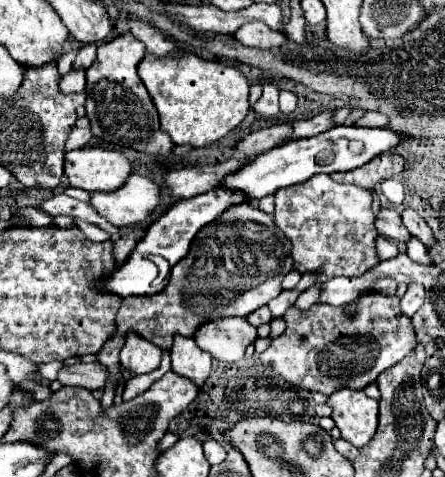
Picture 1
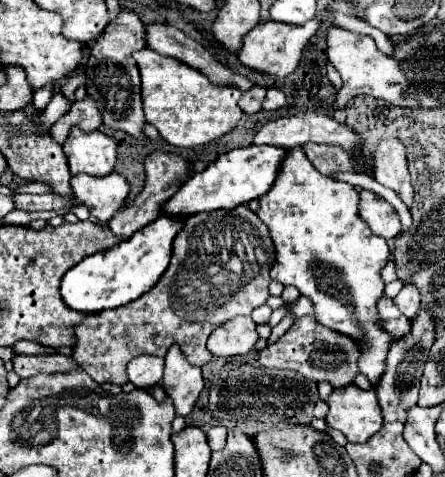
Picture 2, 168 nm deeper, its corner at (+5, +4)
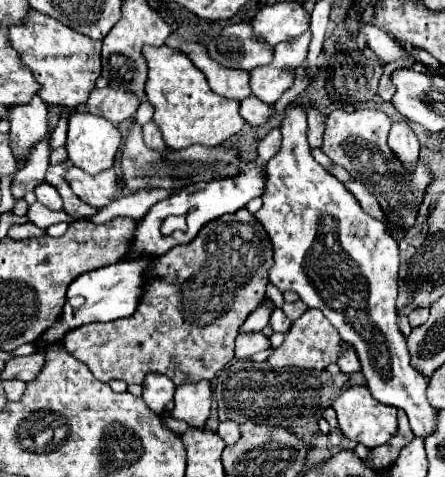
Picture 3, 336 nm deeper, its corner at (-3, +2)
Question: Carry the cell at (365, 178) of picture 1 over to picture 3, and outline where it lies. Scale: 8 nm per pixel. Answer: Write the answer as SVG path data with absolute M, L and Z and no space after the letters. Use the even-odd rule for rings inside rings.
M308 108L308 142L312 148L320 148L320 132L324 132L324 114L320 114L316 108Z

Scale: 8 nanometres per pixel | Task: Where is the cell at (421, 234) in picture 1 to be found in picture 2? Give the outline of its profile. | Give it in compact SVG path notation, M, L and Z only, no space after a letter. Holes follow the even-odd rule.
M382 140L374 152L376 156L376 168L374 178L398 192L400 200L410 208L412 206L412 186L410 186L410 174L406 166L406 152L404 146L398 140Z

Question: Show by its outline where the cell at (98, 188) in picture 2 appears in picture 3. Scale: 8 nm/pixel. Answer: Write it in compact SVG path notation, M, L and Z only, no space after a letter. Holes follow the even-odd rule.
M70 166L66 170L66 180L80 200L96 208L108 206L118 192L114 170L104 170L100 174L84 174L78 166Z

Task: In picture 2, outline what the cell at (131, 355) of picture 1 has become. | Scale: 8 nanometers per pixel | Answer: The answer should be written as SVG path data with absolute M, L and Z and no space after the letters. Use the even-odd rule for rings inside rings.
M148 354L134 356L128 362L128 368L126 368L130 382L136 384L136 388L142 388L142 390L158 384L162 370L164 370L164 358L148 356Z

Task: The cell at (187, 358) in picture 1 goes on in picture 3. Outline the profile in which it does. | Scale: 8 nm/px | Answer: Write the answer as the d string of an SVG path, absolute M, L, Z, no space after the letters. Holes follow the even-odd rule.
M202 380L198 384L182 384L176 388L174 394L174 410L172 418L184 420L190 428L204 428L206 420L210 418L210 382Z

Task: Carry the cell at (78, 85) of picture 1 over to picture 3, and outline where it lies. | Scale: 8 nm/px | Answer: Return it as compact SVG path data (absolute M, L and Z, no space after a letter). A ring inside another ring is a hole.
M44 138L30 154L28 164L24 168L20 168L14 178L12 178L12 196L14 200L22 200L26 192L32 192L36 186L40 186L44 182L44 174L48 170L48 156L50 156L50 148L48 148L48 138Z

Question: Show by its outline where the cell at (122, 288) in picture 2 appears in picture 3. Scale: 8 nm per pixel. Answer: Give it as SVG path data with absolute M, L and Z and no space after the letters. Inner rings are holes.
M124 258L112 266L98 268L98 270L92 270L92 272L78 276L68 288L66 306L62 310L60 322L56 326L52 326L52 330L48 330L48 334L44 334L44 338L36 340L36 348L42 350L48 344L62 342L64 334L68 330L78 328L78 326L84 326L90 322L110 322L110 320L130 316L136 310L136 304L140 302L140 296L142 296L144 274L148 270L148 262L152 262L152 260L150 258L138 258L138 260L126 260Z

